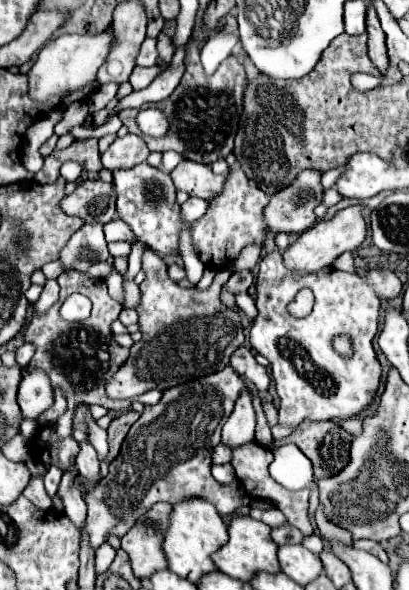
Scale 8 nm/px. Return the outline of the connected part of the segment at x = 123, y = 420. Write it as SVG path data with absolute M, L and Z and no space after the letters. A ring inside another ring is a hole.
M128 410L128 412L124 412L124 414L120 414L118 418L112 420L112 424L110 424L110 428L108 428L108 442L110 442L110 456L108 456L108 462L110 462L110 458L114 460L114 458L118 456L120 446L122 446L122 442L124 442L124 438L126 438L130 426L132 426L138 418L140 418L138 412Z

